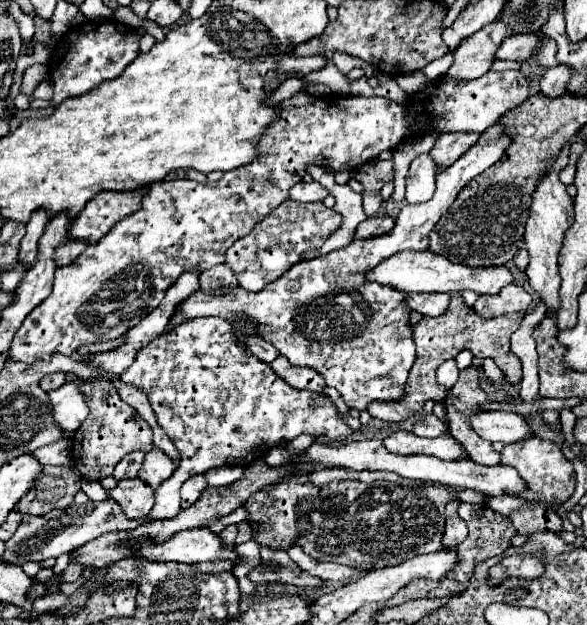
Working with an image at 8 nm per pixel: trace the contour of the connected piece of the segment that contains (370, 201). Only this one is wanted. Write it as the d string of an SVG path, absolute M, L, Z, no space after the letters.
M368 161L366 165L358 167L352 177L356 181L362 183L364 191L362 191L363 209L366 215L374 215L382 204L380 197L380 189L384 187L384 183L394 181L394 161Z

